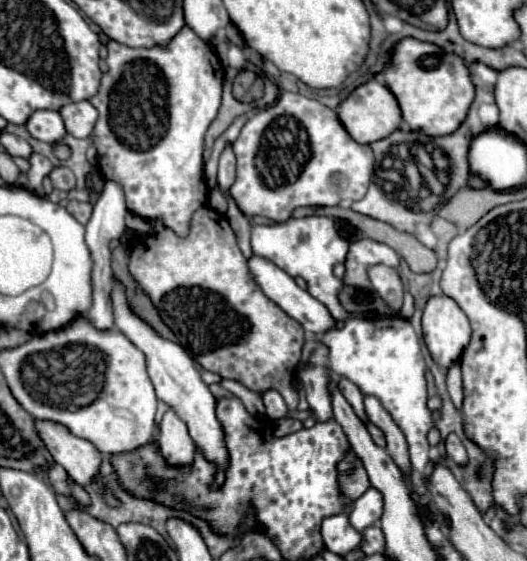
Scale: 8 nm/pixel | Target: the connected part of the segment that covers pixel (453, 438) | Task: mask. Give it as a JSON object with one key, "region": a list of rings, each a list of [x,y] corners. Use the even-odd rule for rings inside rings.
{"region":[[[451,433],[451,435],[445,439],[445,445],[447,445],[447,455],[449,455],[449,459],[453,459],[453,461],[459,463],[459,465],[467,463],[465,447],[463,447],[463,443],[459,441],[459,437],[457,437],[455,433]]]}

